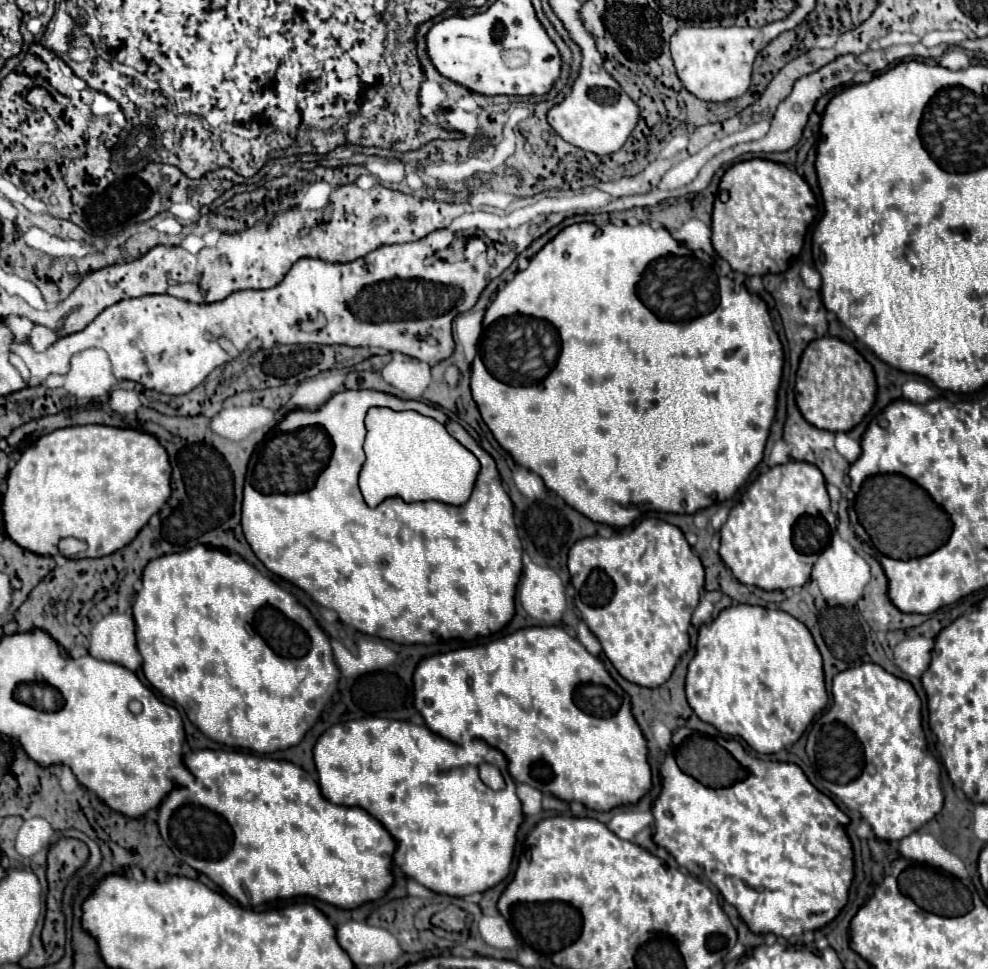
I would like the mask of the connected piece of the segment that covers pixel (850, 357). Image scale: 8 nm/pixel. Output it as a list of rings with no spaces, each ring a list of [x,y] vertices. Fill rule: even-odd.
[[[821,337],[803,351],[795,379],[795,401],[811,425],[833,433],[851,431],[869,413],[875,393],[877,383],[871,365],[841,339]]]

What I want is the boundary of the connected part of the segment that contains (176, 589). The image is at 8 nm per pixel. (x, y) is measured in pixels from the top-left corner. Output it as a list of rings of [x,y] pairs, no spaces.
[[[195,545],[193,549],[187,549],[187,551],[181,551],[181,553],[175,553],[175,555],[161,555],[159,559],[149,561],[147,567],[145,567],[145,571],[143,571],[141,589],[137,591],[137,597],[135,597],[135,603],[133,603],[133,619],[135,619],[137,649],[139,649],[141,657],[143,657],[143,673],[147,677],[147,681],[163,697],[167,697],[173,703],[177,703],[179,707],[183,707],[183,711],[187,713],[189,721],[201,733],[205,733],[209,739],[213,739],[213,741],[217,741],[221,745],[235,747],[235,749],[249,749],[249,751],[255,751],[259,755],[275,753],[277,749],[289,749],[289,747],[297,745],[303,739],[303,735],[313,727],[313,723],[321,715],[323,707],[327,705],[329,695],[337,687],[339,669],[337,669],[337,665],[333,661],[329,639],[319,629],[319,625],[315,623],[315,619],[311,617],[311,613],[305,607],[297,605],[297,601],[287,591],[283,591],[279,585],[275,585],[269,577],[263,577],[253,565],[249,565],[237,553],[219,551],[219,549],[203,547],[203,545]]]

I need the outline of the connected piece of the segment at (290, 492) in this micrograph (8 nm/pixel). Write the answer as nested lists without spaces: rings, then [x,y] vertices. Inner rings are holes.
[[[365,389],[365,391],[341,391],[341,393],[333,395],[317,411],[305,411],[305,409],[289,411],[285,415],[283,423],[275,425],[265,435],[265,439],[255,447],[255,451],[251,455],[247,477],[245,477],[245,489],[243,489],[243,519],[241,519],[241,525],[243,525],[245,539],[251,545],[253,553],[259,557],[259,561],[269,571],[273,571],[275,575],[291,581],[299,589],[303,589],[319,605],[323,605],[327,609],[333,609],[343,623],[353,625],[357,631],[373,635],[373,637],[379,637],[379,639],[389,639],[389,641],[395,641],[395,643],[435,643],[439,639],[451,639],[451,637],[473,639],[473,637],[479,637],[479,635],[489,635],[489,633],[499,631],[501,627],[505,627],[509,623],[509,619],[515,613],[513,597],[515,597],[515,585],[517,585],[521,569],[523,569],[523,563],[521,563],[523,549],[521,549],[521,541],[517,537],[517,529],[515,529],[515,521],[513,521],[513,503],[511,503],[509,495],[505,493],[505,489],[501,485],[495,461],[493,461],[493,457],[489,453],[485,453],[473,441],[473,437],[459,423],[449,421],[449,417],[443,411],[439,411],[433,405],[427,405],[423,401],[403,401],[403,399],[395,397],[395,395],[387,395],[387,393],[381,393],[381,391]],[[371,407],[387,407],[387,409],[393,409],[393,411],[417,411],[421,415],[433,417],[435,421],[439,421],[443,425],[449,425],[451,427],[449,429],[451,435],[457,437],[457,441],[463,447],[467,447],[481,463],[481,469],[479,469],[479,475],[477,475],[477,481],[475,481],[475,487],[473,487],[473,493],[471,493],[469,501],[465,505],[455,507],[455,505],[445,505],[445,503],[439,503],[439,501],[405,503],[401,499],[387,499],[381,505],[371,509],[363,501],[361,491],[357,487],[357,475],[359,475],[359,469],[361,469],[361,465],[365,461],[365,453],[363,453],[363,441],[365,441],[365,435],[367,435],[365,415],[367,415],[367,411]]]

